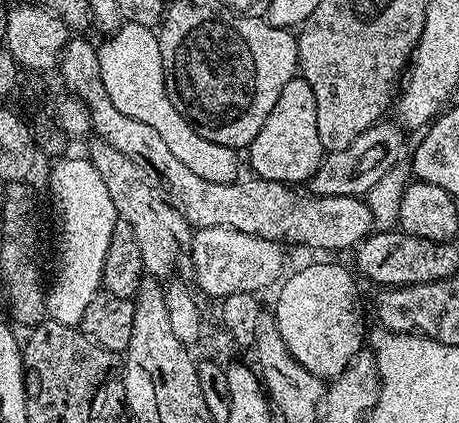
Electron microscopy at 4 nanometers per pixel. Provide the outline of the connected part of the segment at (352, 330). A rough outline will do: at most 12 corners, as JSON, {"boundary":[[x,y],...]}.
{"boundary":[[289,273],[274,307],[290,356],[325,380],[366,342],[358,278]]}

